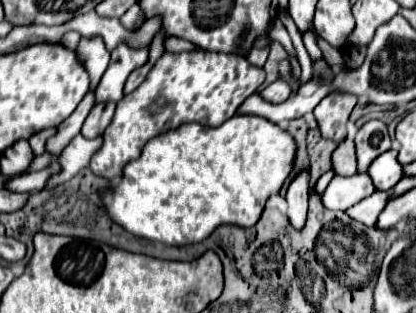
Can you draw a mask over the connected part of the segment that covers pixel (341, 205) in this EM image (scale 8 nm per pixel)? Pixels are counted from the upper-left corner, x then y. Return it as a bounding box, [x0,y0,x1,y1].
[322,173,376,211]

